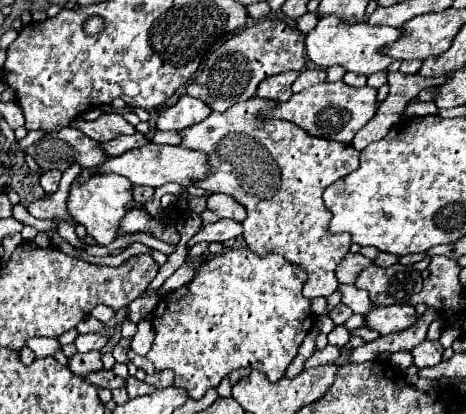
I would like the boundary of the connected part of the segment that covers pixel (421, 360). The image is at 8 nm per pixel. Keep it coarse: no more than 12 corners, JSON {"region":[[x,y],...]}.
{"region":[[424,340],[410,350],[414,366],[428,368],[442,360],[442,344]]}

